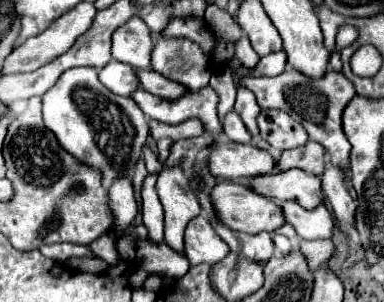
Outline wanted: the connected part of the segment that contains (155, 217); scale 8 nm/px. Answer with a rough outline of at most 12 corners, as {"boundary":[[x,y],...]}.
{"boundary":[[157,174],[143,182],[143,224],[153,242],[163,242],[163,206]]}

